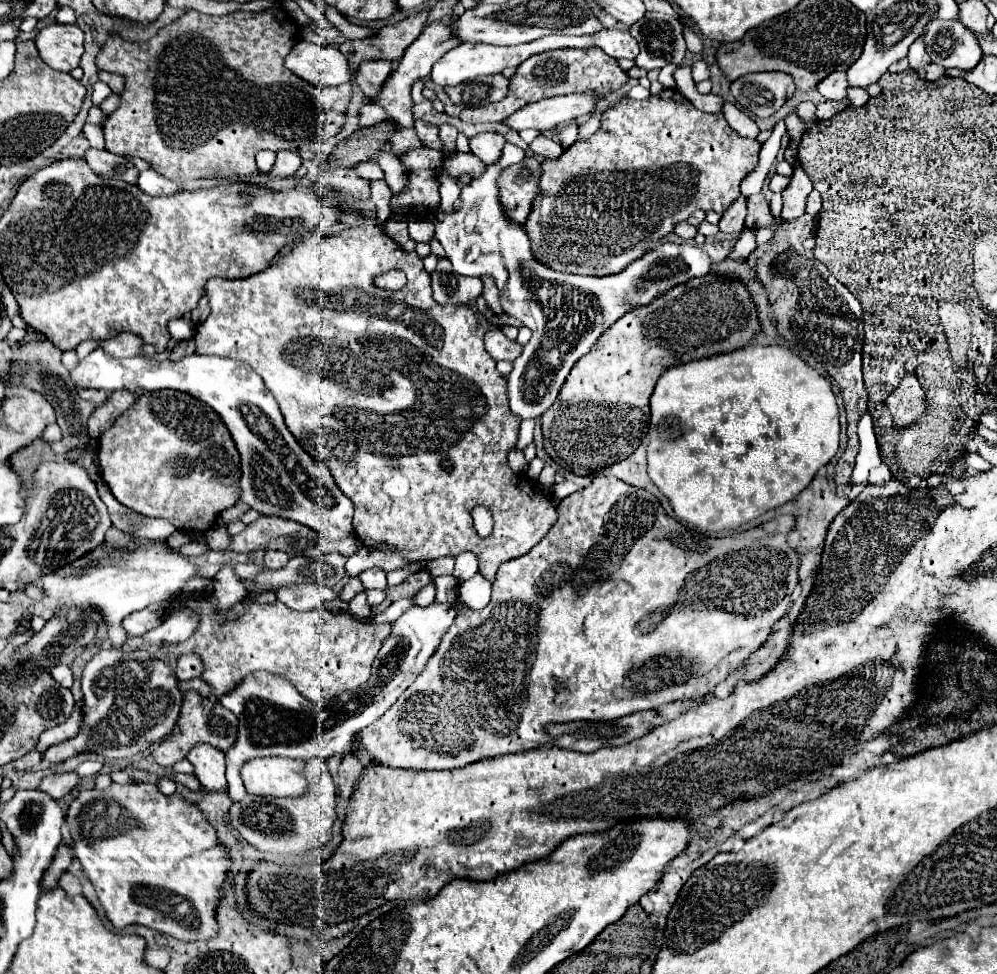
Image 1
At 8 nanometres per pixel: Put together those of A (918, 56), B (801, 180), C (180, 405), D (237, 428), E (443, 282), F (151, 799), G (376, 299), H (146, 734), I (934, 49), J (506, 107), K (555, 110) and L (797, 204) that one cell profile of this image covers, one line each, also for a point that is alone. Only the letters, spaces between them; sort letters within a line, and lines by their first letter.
A
B L
C
D
E
F
G
H
I
J
K

